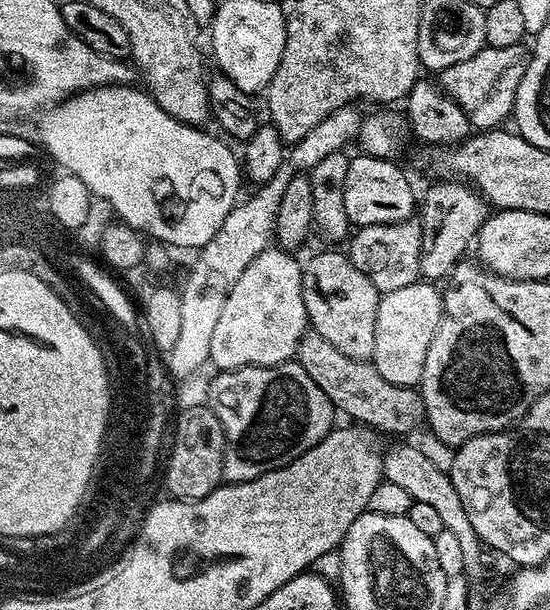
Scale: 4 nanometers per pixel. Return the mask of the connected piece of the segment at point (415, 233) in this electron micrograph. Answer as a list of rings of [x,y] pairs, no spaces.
[[[412,216],[397,224],[360,226],[350,235],[350,242],[349,256],[353,264],[373,280],[373,288],[377,288],[380,295],[397,292],[397,288],[420,281],[421,224],[418,217]]]

